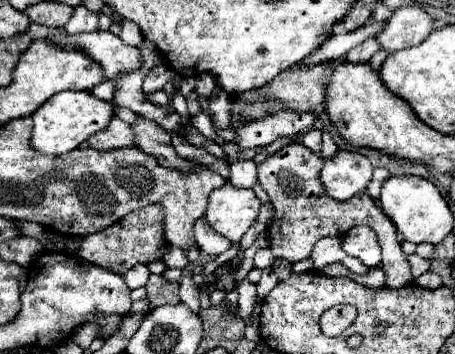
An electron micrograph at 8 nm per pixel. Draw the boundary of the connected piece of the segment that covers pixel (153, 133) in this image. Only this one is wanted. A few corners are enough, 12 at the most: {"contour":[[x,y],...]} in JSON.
{"contour":[[137,117],[135,145],[159,165],[193,173],[195,161],[181,159],[171,135],[157,123]]}

